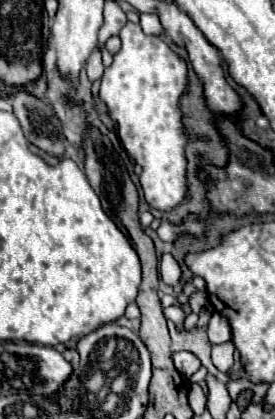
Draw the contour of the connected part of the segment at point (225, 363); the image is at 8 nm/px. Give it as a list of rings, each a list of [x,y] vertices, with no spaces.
[[[231,342],[211,346],[211,358],[213,358],[213,364],[219,368],[219,372],[229,372],[229,368],[233,366],[233,352],[235,348]]]

